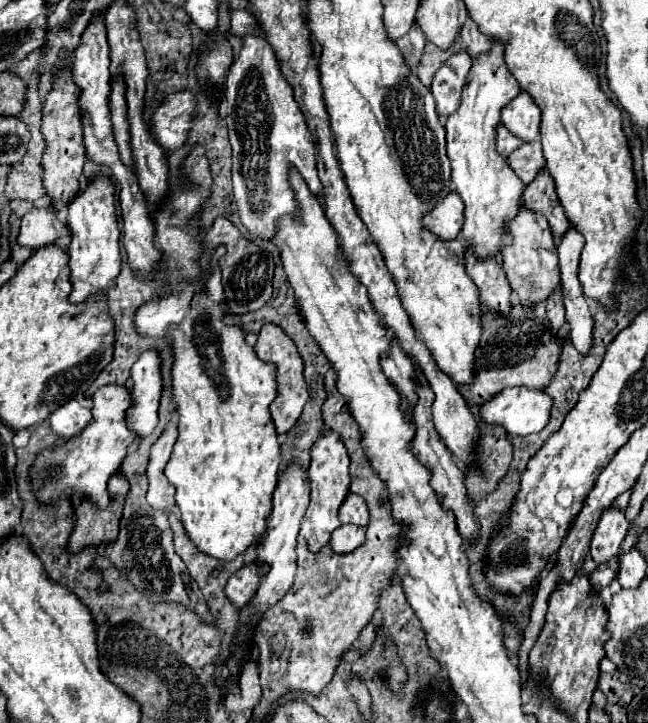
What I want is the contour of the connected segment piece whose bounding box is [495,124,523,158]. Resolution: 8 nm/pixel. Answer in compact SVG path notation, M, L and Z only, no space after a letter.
M499 124L499 126L497 126L495 144L497 144L497 152L505 158L505 156L509 156L509 152L513 152L515 148L519 148L519 146L523 144L523 140L517 140L503 124Z

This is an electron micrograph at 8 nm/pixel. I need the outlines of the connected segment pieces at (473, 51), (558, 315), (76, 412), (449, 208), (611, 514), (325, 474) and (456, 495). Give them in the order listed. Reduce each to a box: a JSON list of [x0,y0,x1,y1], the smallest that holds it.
[[461,18,493,58],[547,290,565,334],[49,398,91,440],[425,192,463,240],[591,510,627,564],[301,428,351,552],[413,368,479,540]]

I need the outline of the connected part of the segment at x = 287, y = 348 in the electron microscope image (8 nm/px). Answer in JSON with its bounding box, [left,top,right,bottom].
[255,322,309,434]

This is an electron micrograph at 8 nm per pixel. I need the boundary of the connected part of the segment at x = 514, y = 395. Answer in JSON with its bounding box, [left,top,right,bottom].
[477,388,551,440]

